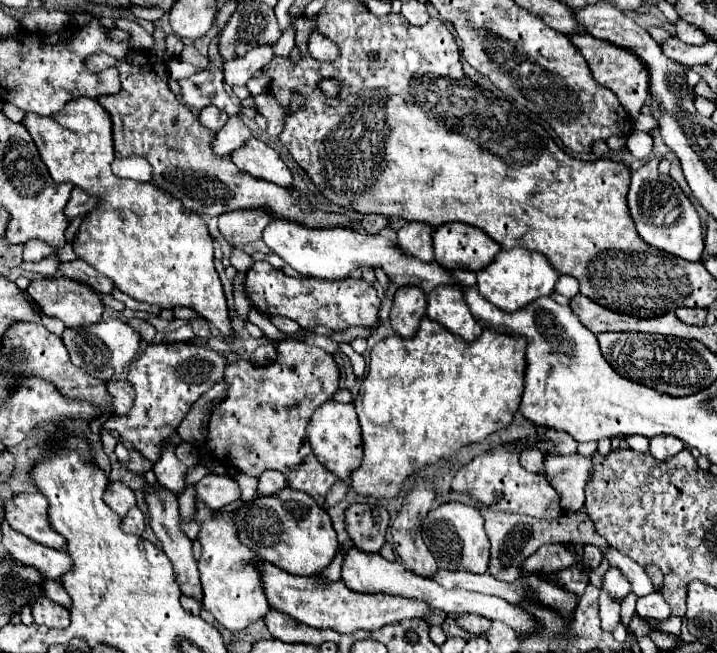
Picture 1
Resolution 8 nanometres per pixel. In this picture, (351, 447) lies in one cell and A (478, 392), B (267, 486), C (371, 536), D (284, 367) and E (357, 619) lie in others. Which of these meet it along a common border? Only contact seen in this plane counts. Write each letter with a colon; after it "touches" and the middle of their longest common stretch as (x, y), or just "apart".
A: touches (361, 441)
B: apart
C: apart
D: touches (310, 444)
E: apart

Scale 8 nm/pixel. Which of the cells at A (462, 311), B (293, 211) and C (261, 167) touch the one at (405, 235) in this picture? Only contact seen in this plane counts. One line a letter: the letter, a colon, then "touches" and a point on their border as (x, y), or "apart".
A: apart
B: apart
C: apart

